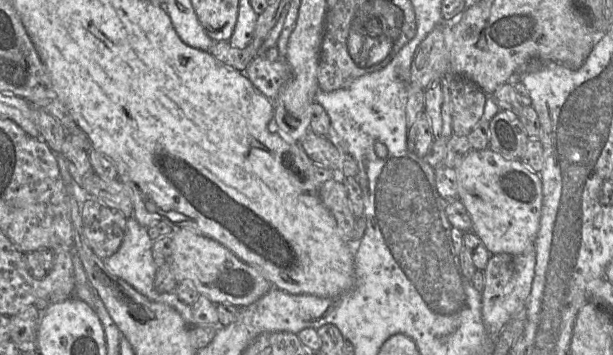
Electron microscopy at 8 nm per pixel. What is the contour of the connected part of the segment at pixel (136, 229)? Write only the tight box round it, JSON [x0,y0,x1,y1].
[104,217,194,326]

